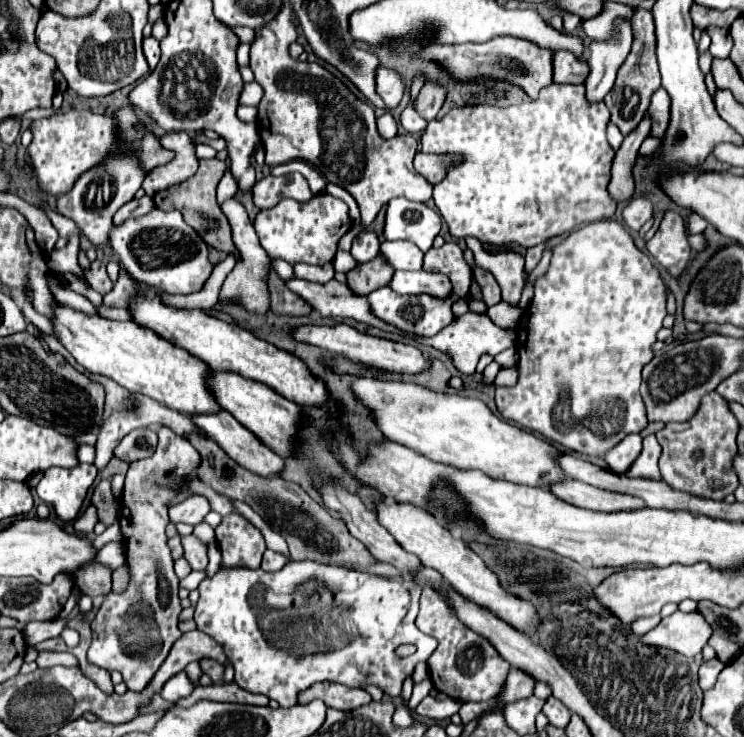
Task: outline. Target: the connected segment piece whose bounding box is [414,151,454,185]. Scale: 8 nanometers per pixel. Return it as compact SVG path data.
M416 153L414 157L414 167L420 175L424 175L432 185L442 181L442 175L446 171L446 165L454 163L454 157L438 157L430 153Z

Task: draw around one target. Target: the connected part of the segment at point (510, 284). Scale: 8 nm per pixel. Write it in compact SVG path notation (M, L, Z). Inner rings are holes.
M472 236L465 238L467 247L474 251L476 265L490 271L500 289L502 299L510 305L516 305L520 301L520 293L526 285L526 271L524 271L524 257L514 251L484 251L478 239Z

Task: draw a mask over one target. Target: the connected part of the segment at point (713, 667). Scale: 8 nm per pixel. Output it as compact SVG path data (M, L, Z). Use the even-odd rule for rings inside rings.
M716 657L712 661L708 661L708 663L702 663L702 667L700 667L700 689L702 691L712 689L716 679L718 679L718 673L722 669L724 669L724 665Z

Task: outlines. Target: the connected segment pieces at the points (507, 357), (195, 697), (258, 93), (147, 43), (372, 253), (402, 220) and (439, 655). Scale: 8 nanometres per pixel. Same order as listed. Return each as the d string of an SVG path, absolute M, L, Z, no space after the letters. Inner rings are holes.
M510 347L510 349L506 349L506 351L502 351L500 355L496 355L494 357L502 367L512 367L512 365L516 365L516 361L518 361L518 355L516 355L516 349L514 347Z
M224 683L224 685L210 685L210 687L196 687L188 699L178 701L176 705L192 707L198 701L216 701L216 703L246 703L246 705L268 705L270 699L264 695L250 695L242 691L236 683Z
M256 81L244 83L244 91L240 95L240 103L242 105L258 105L260 99L262 99L262 95L264 95L264 91L262 91L262 87L258 87Z
M148 37L142 41L142 47L144 47L144 57L146 57L150 69L154 69L160 59L160 43L154 37Z
M360 231L354 241L352 241L352 249L350 249L352 257L358 263L366 263L370 259L374 259L380 253L380 239L374 231Z
M396 197L388 203L384 237L388 241L406 239L428 251L440 233L440 215L424 203L412 203L406 197Z
M424 587L420 597L420 613L416 619L416 627L420 627L426 635L432 635L438 641L436 651L430 655L428 669L430 679L436 691L456 699L460 703L466 701L488 701L500 693L502 683L506 681L510 665L498 655L494 645L478 635L476 631L468 629L460 619L454 615L446 601L430 587Z

